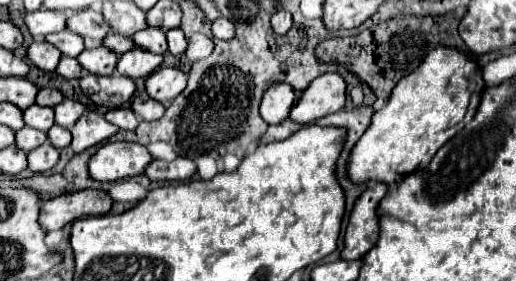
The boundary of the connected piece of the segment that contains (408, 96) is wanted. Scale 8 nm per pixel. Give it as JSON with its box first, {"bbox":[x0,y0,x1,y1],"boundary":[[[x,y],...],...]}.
{"bbox":[347,47,485,185],"boundary":[[[449,47],[433,49],[415,71],[395,85],[385,107],[373,113],[371,125],[351,149],[347,177],[359,185],[369,181],[393,185],[409,173],[423,169],[429,159],[473,119],[483,87],[485,81],[471,57]]]}

